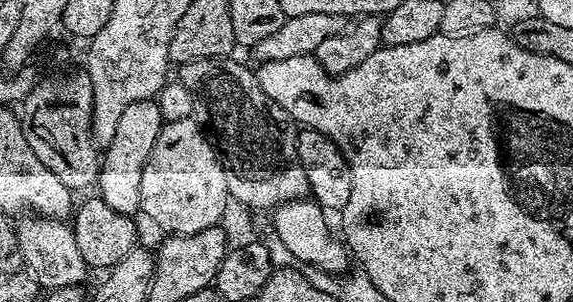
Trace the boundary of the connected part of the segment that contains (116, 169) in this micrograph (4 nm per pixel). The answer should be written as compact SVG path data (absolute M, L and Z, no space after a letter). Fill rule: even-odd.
M158 99L133 102L121 113L113 142L102 149L97 196L105 202L105 206L117 210L117 214L134 217L140 211L141 170L145 170L145 162L149 162L149 153L153 151L157 134L161 134L164 123Z

